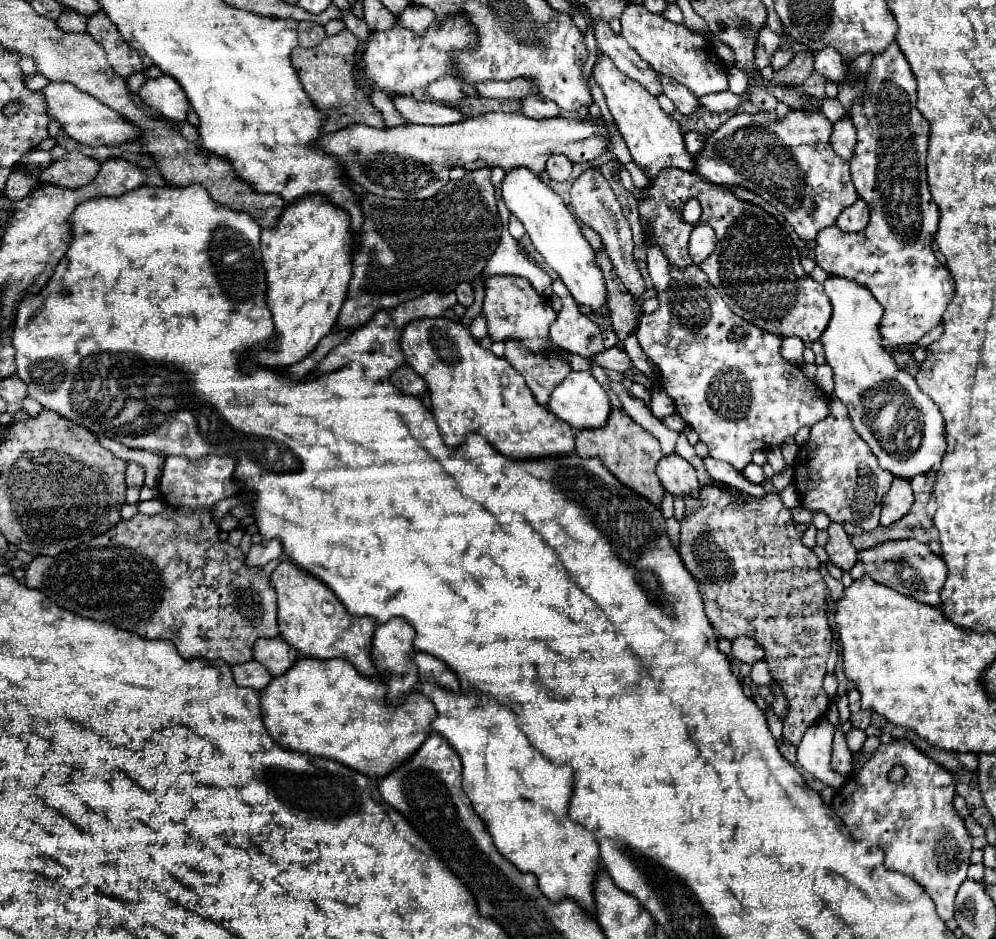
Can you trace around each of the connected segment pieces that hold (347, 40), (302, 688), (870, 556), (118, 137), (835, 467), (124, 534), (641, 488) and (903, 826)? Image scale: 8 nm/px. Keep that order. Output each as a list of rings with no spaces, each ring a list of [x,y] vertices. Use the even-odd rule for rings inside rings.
[[[350,30],[326,36],[314,48],[294,48],[292,66],[298,72],[298,78],[310,96],[312,104],[326,116],[322,134],[342,130],[350,124],[366,124],[374,128],[384,128],[382,114],[368,102],[368,92],[358,88],[354,82],[354,54],[358,52],[358,38]]]
[[[298,658],[290,670],[272,678],[268,688],[260,690],[260,708],[266,730],[278,746],[308,752],[310,756],[332,758],[366,776],[384,776],[418,750],[418,746],[432,732],[430,722],[436,718],[434,704],[420,692],[412,692],[398,708],[386,708],[384,694],[386,686],[380,684],[380,680],[358,674],[356,668],[344,658]]]
[[[898,540],[898,542],[884,542],[884,544],[878,544],[876,548],[858,552],[858,562],[850,570],[850,574],[854,580],[862,576],[870,576],[876,582],[890,586],[904,596],[910,596],[930,606],[940,606],[940,590],[946,580],[948,568],[944,560],[932,554],[926,544],[920,544],[916,540]]]
[[[50,82],[44,90],[46,102],[48,102],[48,114],[50,118],[58,120],[68,136],[78,140],[86,146],[116,146],[124,142],[134,142],[142,138],[142,130],[132,124],[130,120],[124,120],[116,110],[108,108],[94,96],[88,96],[80,92],[76,86],[68,82]]]
[[[830,396],[832,414],[810,430],[810,440],[800,448],[796,460],[796,488],[800,490],[802,506],[808,510],[822,510],[834,522],[854,522],[862,530],[878,526],[882,500],[892,484],[892,474],[878,466],[868,444],[856,436],[848,420],[844,404]]]
[[[166,508],[160,514],[154,516],[144,516],[144,514],[136,514],[130,520],[120,520],[112,530],[96,536],[90,542],[90,548],[74,548],[68,552],[62,552],[58,556],[38,556],[34,558],[28,568],[26,568],[26,578],[24,578],[28,588],[36,588],[40,592],[44,592],[48,598],[52,598],[58,606],[86,616],[86,618],[94,618],[94,620],[106,620],[116,624],[118,628],[130,630],[140,634],[146,640],[170,640],[176,644],[178,652],[182,658],[192,660],[192,658],[204,658],[204,660],[224,660],[230,666],[234,664],[242,664],[252,660],[252,644],[258,638],[278,638],[278,624],[276,624],[276,592],[270,586],[270,580],[266,576],[260,574],[260,568],[246,568],[244,566],[244,554],[240,552],[238,546],[232,546],[228,542],[220,540],[220,528],[216,526],[216,522],[210,516],[210,510],[190,510],[190,508]]]
[[[612,408],[608,418],[610,420],[604,428],[584,428],[576,432],[576,452],[584,458],[598,456],[622,484],[632,488],[636,494],[646,496],[658,506],[664,494],[664,488],[655,472],[656,465],[663,456],[658,440],[620,408]]]
[[[894,740],[892,744],[880,744],[876,754],[856,772],[846,784],[836,792],[832,808],[842,818],[846,830],[856,840],[868,840],[876,844],[886,854],[886,868],[896,870],[900,874],[916,880],[934,900],[938,916],[948,922],[954,916],[954,898],[960,884],[966,880],[966,870],[970,866],[972,854],[972,838],[964,828],[962,818],[952,808],[954,796],[954,778],[940,764],[930,760],[926,754],[916,750],[906,740]],[[894,764],[902,764],[906,768],[906,778],[900,784],[892,784],[888,780],[888,772]]]

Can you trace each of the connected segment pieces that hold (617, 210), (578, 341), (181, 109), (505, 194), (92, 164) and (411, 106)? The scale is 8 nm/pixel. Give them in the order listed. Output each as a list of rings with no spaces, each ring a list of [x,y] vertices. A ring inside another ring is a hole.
[[[588,168],[588,170],[572,184],[570,194],[572,194],[570,206],[572,206],[574,216],[576,216],[582,224],[590,226],[592,230],[596,230],[596,232],[600,234],[602,244],[604,244],[604,248],[606,248],[606,252],[608,252],[608,256],[610,256],[610,260],[612,260],[612,264],[614,264],[614,270],[616,270],[618,278],[622,280],[622,284],[628,288],[630,294],[642,296],[642,292],[644,292],[644,280],[642,280],[640,270],[638,270],[638,266],[636,266],[636,262],[634,262],[634,258],[632,258],[634,242],[632,242],[630,224],[628,224],[628,220],[624,218],[622,206],[620,206],[620,202],[616,200],[614,192],[612,192],[610,184],[606,182],[606,178],[602,176],[602,172],[600,172],[598,168]]]
[[[570,296],[562,298],[562,310],[550,326],[550,340],[560,348],[576,352],[584,358],[592,358],[604,350],[600,326],[584,316]]]
[[[158,76],[154,80],[146,80],[146,84],[140,88],[140,98],[144,104],[154,108],[158,114],[162,114],[168,120],[184,122],[188,112],[188,100],[180,84],[172,76]]]
[[[512,168],[512,172],[506,172],[500,190],[506,208],[512,214],[516,214],[518,220],[524,224],[526,232],[532,238],[534,248],[542,254],[546,264],[562,278],[572,298],[578,304],[592,306],[594,312],[604,314],[606,286],[604,286],[602,272],[596,264],[592,246],[582,236],[580,224],[576,222],[568,206],[562,202],[562,198],[550,186],[546,186],[534,172],[528,172],[528,168]]]
[[[66,152],[60,160],[42,170],[40,180],[62,186],[62,188],[80,188],[94,180],[100,164],[82,152]]]
[[[394,96],[392,102],[400,116],[412,124],[452,124],[462,120],[462,114],[456,108],[440,102],[418,102],[412,96]]]

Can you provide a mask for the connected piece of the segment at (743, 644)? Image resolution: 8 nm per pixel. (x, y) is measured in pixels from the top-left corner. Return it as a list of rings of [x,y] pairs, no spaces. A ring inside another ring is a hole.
[[[740,636],[732,642],[732,654],[740,660],[740,662],[746,662],[746,664],[756,664],[760,660],[764,660],[764,648],[754,642],[752,638],[748,636]]]

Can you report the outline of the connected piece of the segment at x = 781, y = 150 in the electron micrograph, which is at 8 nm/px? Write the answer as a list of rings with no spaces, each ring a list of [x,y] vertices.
[[[790,110],[788,116],[782,120],[768,114],[736,114],[728,122],[724,122],[714,134],[710,134],[706,138],[704,152],[692,158],[696,164],[696,174],[700,174],[704,180],[728,188],[740,184],[748,190],[754,190],[786,216],[786,220],[802,240],[814,240],[822,228],[836,222],[836,216],[846,206],[852,206],[858,200],[858,192],[850,178],[848,162],[830,148],[830,132],[832,122],[820,110],[810,114],[802,110]]]

